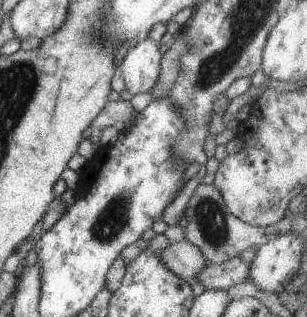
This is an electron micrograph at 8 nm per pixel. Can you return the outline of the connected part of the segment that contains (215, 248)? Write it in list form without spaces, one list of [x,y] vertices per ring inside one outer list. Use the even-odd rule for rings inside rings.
[[[202,183],[194,191],[185,213],[186,220],[188,220],[188,225],[185,227],[185,237],[202,251],[208,264],[217,265],[226,262],[248,248],[258,249],[275,236],[284,235],[291,230],[289,215],[269,227],[245,223],[229,211],[220,191],[212,184]]]

